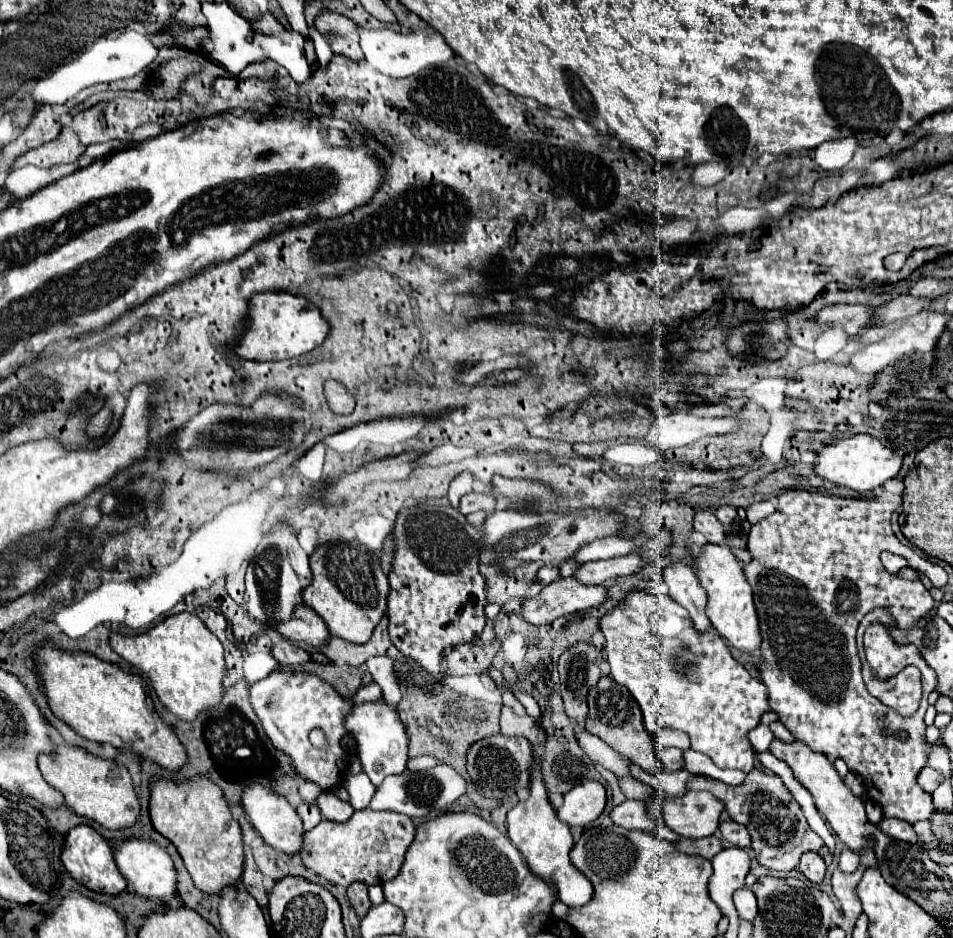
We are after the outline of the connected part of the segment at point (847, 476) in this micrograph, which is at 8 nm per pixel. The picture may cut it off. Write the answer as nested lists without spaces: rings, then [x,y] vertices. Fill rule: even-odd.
[[[856,434],[850,438],[836,440],[836,446],[824,446],[818,450],[818,462],[814,466],[816,474],[856,492],[870,492],[878,486],[884,486],[886,480],[894,478],[902,468],[902,458],[878,438],[868,434]]]

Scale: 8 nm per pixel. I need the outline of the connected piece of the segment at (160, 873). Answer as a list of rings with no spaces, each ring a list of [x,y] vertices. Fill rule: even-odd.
[[[130,838],[116,850],[114,860],[116,860],[120,874],[128,882],[128,892],[134,892],[144,898],[160,900],[160,902],[170,902],[176,896],[178,874],[176,874],[174,862],[172,862],[170,854],[156,842],[142,840],[142,838]]]

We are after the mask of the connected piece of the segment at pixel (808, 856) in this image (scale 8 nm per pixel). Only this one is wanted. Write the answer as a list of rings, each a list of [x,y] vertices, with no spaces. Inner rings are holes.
[[[806,852],[802,858],[800,858],[800,866],[798,870],[814,884],[820,884],[824,880],[824,874],[826,874],[826,864],[822,860],[820,854],[814,854],[814,852]]]

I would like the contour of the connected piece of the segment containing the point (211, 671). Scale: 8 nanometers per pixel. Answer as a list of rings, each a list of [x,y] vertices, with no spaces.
[[[188,612],[176,614],[176,616],[168,616],[162,622],[158,622],[156,626],[152,626],[150,630],[138,634],[138,636],[122,636],[122,634],[112,634],[110,636],[110,644],[112,648],[126,660],[130,662],[134,668],[138,668],[140,672],[144,672],[150,682],[154,692],[158,694],[160,702],[166,706],[168,712],[172,712],[178,720],[184,722],[194,722],[198,718],[200,712],[206,712],[210,708],[218,708],[220,700],[222,700],[222,680],[226,676],[226,662],[224,662],[224,654],[222,654],[222,644],[220,640],[206,628],[206,624]]]

